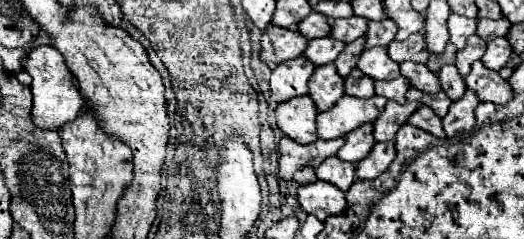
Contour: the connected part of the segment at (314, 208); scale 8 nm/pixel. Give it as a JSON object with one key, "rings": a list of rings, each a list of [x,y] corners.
{"rings":[[[311,182],[299,188],[299,204],[307,214],[315,214],[319,220],[341,214],[347,208],[345,192],[327,182]]]}

